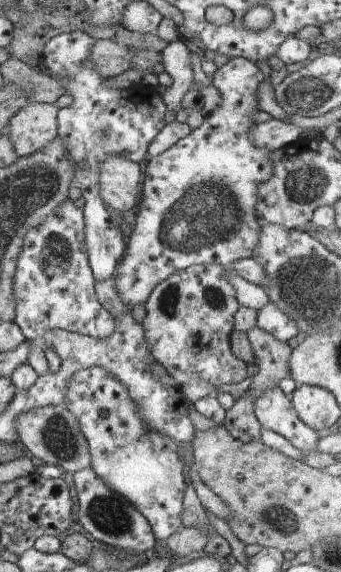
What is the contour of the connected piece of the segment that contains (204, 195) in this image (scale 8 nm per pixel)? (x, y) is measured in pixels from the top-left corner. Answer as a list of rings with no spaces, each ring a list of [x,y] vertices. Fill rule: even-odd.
[[[231,58],[223,66],[217,68],[212,84],[221,92],[221,104],[212,114],[205,117],[205,121],[199,128],[192,130],[191,135],[180,139],[177,143],[173,143],[171,148],[157,156],[153,156],[149,163],[147,163],[143,188],[141,189],[141,202],[138,203],[139,211],[135,219],[136,223],[132,228],[127,248],[124,251],[123,257],[120,259],[119,265],[116,267],[116,273],[114,275],[114,286],[117,295],[127,308],[132,309],[133,307],[137,307],[137,305],[146,303],[151,292],[157,287],[157,284],[165,281],[165,279],[173,275],[176,271],[193,267],[194,264],[221,264],[221,267],[229,269],[231,263],[235,260],[252,257],[260,234],[260,227],[263,223],[256,216],[256,189],[260,186],[261,182],[271,177],[273,169],[270,163],[270,155],[275,153],[275,150],[256,148],[248,136],[248,129],[256,124],[253,122],[252,115],[258,111],[257,89],[261,81],[263,81],[263,74],[259,70],[259,66],[247,58]]]

